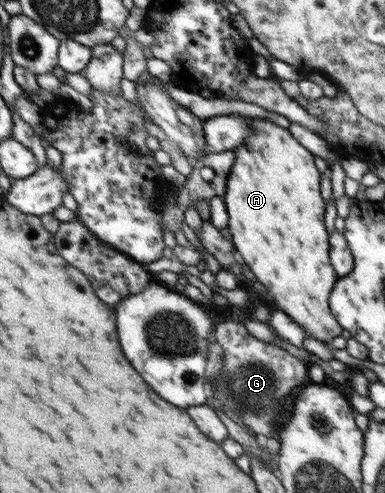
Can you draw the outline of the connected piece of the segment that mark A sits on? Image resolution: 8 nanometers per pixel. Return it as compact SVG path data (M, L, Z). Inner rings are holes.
M250 117L252 131L244 144L236 147L236 161L228 173L226 192L222 198L229 216L230 234L235 250L242 256L259 283L268 289L269 303L284 311L298 323L306 336L330 344L340 336L343 327L332 314L331 293L338 284L338 274L330 266L328 232L324 224L324 200L320 196L320 172L314 166L314 156L288 132L262 117Z

